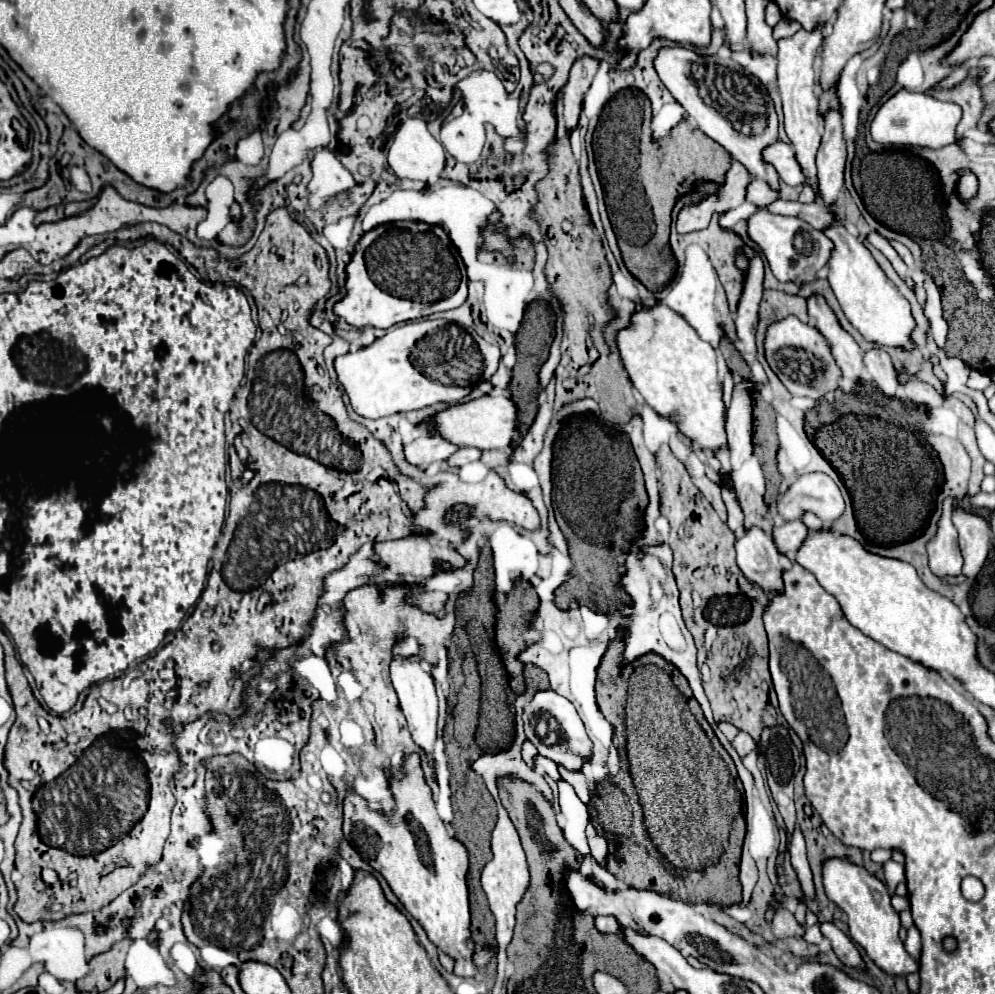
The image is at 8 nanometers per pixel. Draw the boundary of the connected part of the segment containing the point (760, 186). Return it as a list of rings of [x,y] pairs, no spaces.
[[[752,178],[752,182],[748,184],[748,190],[746,190],[746,200],[750,204],[756,204],[756,206],[766,206],[770,202],[774,202],[778,198],[778,194],[768,188],[766,182],[758,180],[758,178]]]

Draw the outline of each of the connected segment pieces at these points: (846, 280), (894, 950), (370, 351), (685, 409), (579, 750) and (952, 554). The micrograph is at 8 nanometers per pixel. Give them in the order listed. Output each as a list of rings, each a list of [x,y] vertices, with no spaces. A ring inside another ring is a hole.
[[[834,212],[840,218],[840,226],[828,226],[824,234],[832,240],[832,258],[828,260],[828,282],[846,314],[850,324],[860,330],[860,334],[876,342],[878,346],[912,346],[910,330],[914,328],[914,320],[910,316],[908,300],[898,292],[898,288],[888,280],[884,270],[872,258],[870,250],[860,242],[858,236],[846,230],[846,218],[840,212]]]
[[[826,858],[822,862],[822,882],[828,898],[844,912],[850,926],[850,938],[860,944],[866,954],[888,974],[912,974],[918,970],[916,960],[906,952],[900,942],[899,913],[890,904],[890,894],[886,886],[870,874],[864,866],[848,862],[848,858]]]
[[[448,320],[406,322],[388,330],[382,338],[376,338],[374,344],[358,352],[348,352],[344,356],[338,356],[334,360],[334,368],[338,374],[338,382],[342,384],[344,392],[350,398],[352,410],[364,418],[380,418],[380,416],[390,416],[396,412],[418,410],[436,402],[460,402],[456,400],[456,394],[458,394],[456,390],[474,388],[482,380],[484,356],[482,356],[480,344],[484,344],[484,340],[472,328],[462,328]],[[412,350],[416,350],[416,358],[410,356]]]
[[[662,300],[654,306],[634,310],[630,324],[616,332],[620,360],[646,404],[678,424],[678,430],[704,450],[726,448],[724,402],[718,388],[718,364],[714,348]]]
[[[538,690],[532,700],[528,702],[528,706],[524,708],[522,712],[522,720],[524,720],[524,732],[526,732],[526,738],[536,746],[536,750],[554,760],[556,764],[564,764],[566,768],[574,770],[574,768],[580,768],[582,766],[582,758],[590,758],[590,752],[592,752],[592,742],[588,740],[586,736],[586,730],[584,730],[584,724],[574,708],[574,704],[556,694],[554,690]],[[552,728],[556,728],[558,732],[558,740],[552,740]]]
[[[948,496],[942,502],[942,514],[938,518],[936,536],[926,544],[930,570],[936,576],[956,576],[962,570],[962,554],[958,548],[958,534],[952,524],[954,498]]]

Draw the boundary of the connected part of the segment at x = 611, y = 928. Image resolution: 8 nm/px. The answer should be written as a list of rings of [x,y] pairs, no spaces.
[[[596,916],[596,928],[600,932],[610,932],[610,934],[618,934],[620,928],[618,928],[618,922],[614,916]]]

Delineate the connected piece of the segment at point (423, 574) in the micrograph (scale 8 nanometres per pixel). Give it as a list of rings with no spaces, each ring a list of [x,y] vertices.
[[[426,538],[420,540],[388,540],[374,544],[376,556],[392,574],[400,574],[406,582],[422,582],[434,574],[434,560],[450,562],[454,568],[464,564],[464,558],[452,546],[440,546]]]

